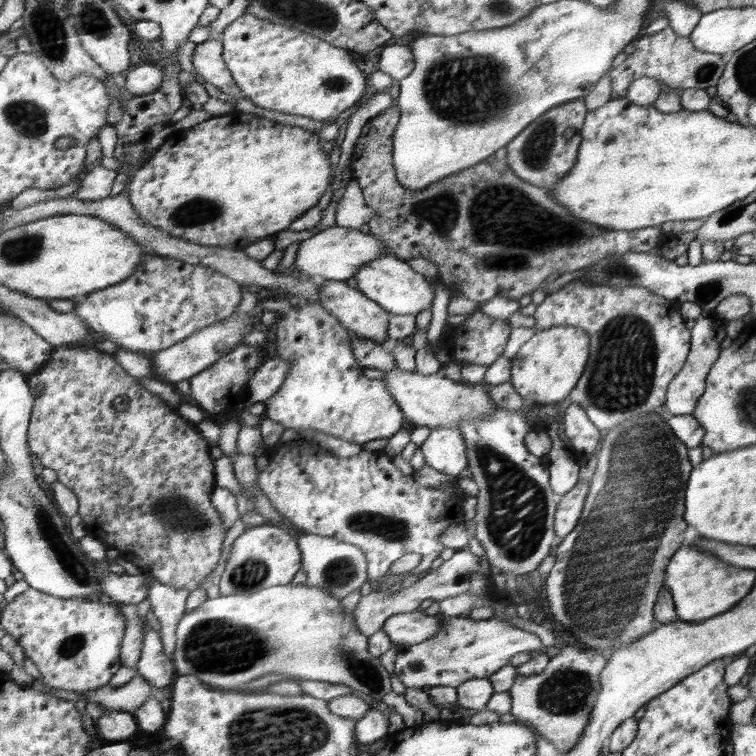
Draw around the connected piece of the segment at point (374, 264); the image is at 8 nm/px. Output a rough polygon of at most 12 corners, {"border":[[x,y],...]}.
{"border":[[375,258],[357,289],[390,314],[415,314],[434,290],[406,261]]}

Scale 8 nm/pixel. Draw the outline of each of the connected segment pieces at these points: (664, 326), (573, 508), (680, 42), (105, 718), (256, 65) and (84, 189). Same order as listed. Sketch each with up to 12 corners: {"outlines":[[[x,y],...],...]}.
{"outlines":[[[571,281],[535,332],[591,337],[571,404],[599,430],[658,413],[690,330],[643,286]],[[590,480],[559,498],[557,544],[579,524]],[[668,27],[640,37],[607,75],[611,98],[641,76],[707,89],[725,68]],[[104,710],[100,740],[124,741],[138,730],[132,712]],[[246,12],[218,39],[256,106],[333,118],[364,94],[348,50]],[[95,163],[70,198],[100,201],[110,196],[119,173]]]}

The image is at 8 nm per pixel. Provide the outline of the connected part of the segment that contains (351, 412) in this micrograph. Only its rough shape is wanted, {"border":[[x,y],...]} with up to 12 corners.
{"border":[[259,297],[291,362],[265,417],[362,446],[403,412],[313,300]]}

